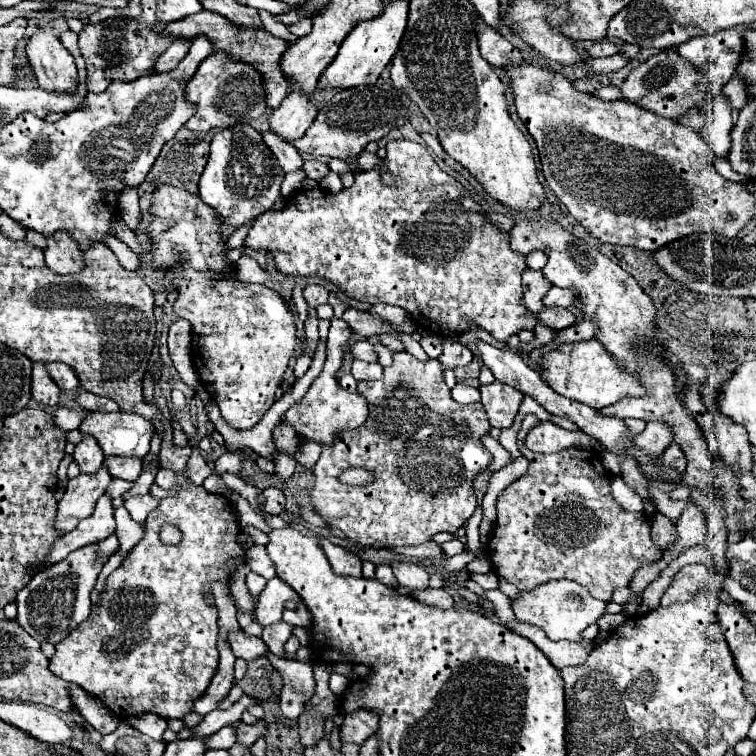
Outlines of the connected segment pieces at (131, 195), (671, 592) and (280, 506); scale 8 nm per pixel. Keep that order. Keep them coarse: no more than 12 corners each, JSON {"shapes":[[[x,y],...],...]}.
{"shapes":[[[135,187],[119,193],[119,215],[135,229],[139,197]],[[693,563],[681,567],[663,593],[661,605],[695,597],[707,581],[707,567]],[[279,485],[263,489],[259,503],[267,515],[285,509]]]}

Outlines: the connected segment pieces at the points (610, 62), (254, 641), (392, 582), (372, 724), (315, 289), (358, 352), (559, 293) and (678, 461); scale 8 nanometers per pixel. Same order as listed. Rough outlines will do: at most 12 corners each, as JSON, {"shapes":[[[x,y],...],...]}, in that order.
{"shapes":[[[617,53],[603,59],[589,59],[595,75],[625,67],[625,55]],[[229,635],[233,655],[255,661],[269,651],[263,639]],[[377,567],[375,579],[395,589],[399,585],[391,567]],[[357,709],[345,717],[341,739],[361,745],[377,729],[379,715]],[[307,285],[303,297],[309,307],[327,301],[323,285]],[[359,341],[351,347],[355,359],[377,361],[373,343]],[[551,287],[543,301],[547,307],[571,307],[569,289]],[[671,443],[663,451],[663,465],[685,469],[685,453]]]}

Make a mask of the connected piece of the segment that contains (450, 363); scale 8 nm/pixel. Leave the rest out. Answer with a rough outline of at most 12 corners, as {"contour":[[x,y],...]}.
{"contour":[[443,339],[439,361],[447,367],[469,365],[473,359],[465,345]]}

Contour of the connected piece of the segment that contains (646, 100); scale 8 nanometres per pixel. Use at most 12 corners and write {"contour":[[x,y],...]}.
{"contour":[[675,49],[653,55],[621,99],[677,119],[705,101],[707,75]]}

